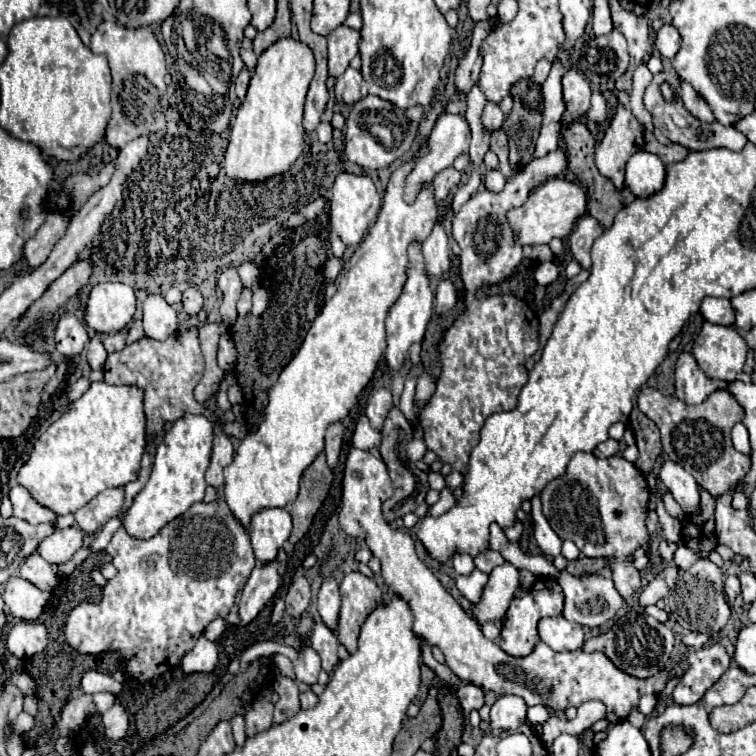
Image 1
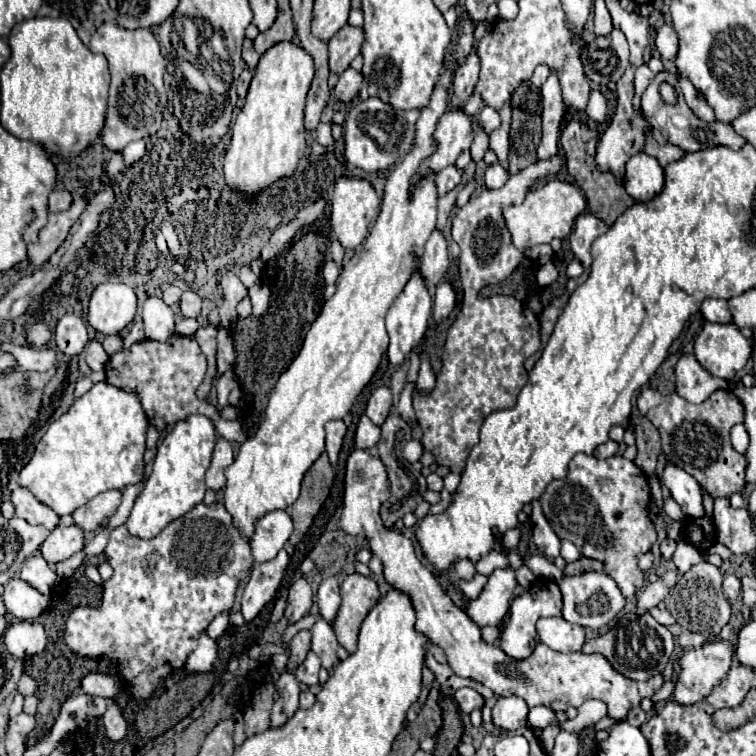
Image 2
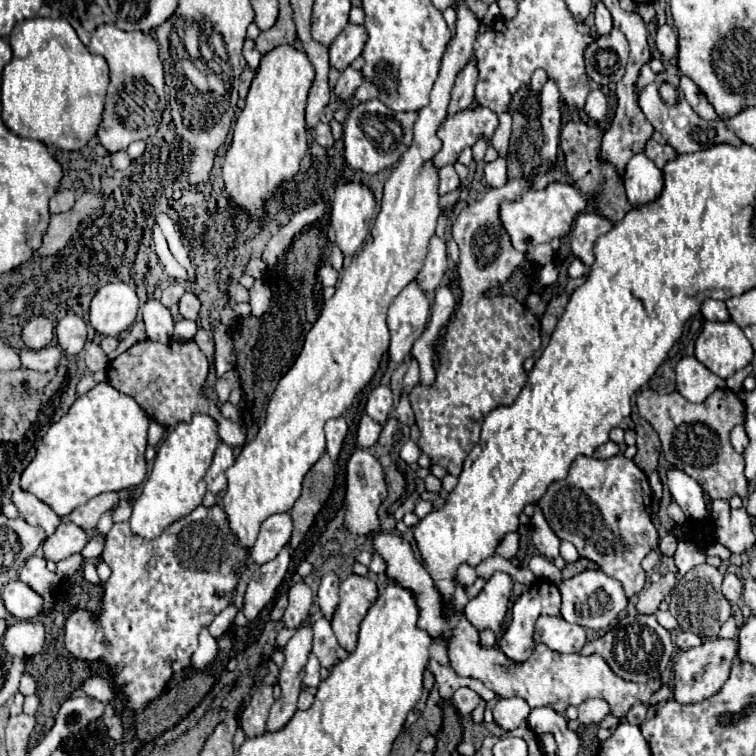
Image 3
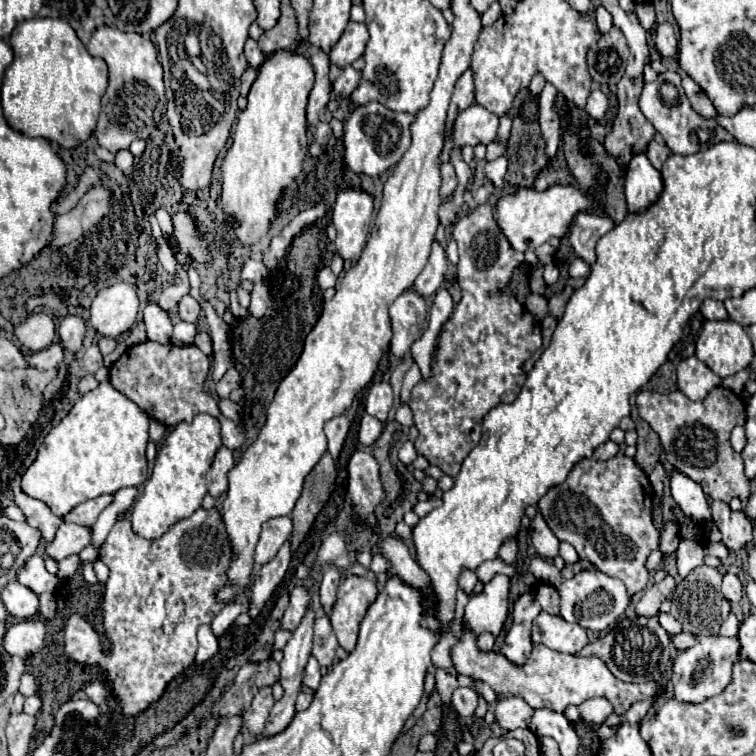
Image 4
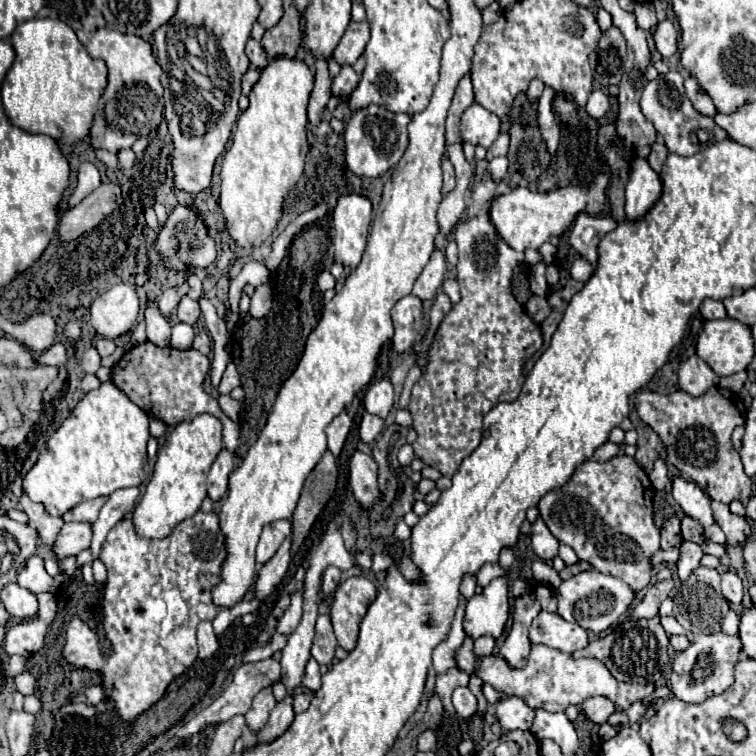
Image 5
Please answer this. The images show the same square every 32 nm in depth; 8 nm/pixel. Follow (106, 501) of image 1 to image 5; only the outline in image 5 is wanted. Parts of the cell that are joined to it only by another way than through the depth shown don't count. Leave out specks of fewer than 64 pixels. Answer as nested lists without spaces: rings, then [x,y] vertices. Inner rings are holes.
[[[100,496],[100,498],[94,498],[94,500],[86,500],[86,502],[78,504],[76,508],[72,508],[70,512],[66,512],[62,516],[62,520],[64,522],[88,522],[88,524],[92,524],[98,518],[98,512],[106,504],[106,500],[108,500],[108,496],[106,498]]]

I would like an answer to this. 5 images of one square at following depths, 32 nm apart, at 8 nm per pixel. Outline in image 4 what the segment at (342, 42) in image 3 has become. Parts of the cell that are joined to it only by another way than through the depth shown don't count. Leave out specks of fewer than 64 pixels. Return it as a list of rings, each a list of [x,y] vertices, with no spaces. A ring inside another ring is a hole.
[[[348,22],[340,40],[330,50],[330,62],[336,64],[338,68],[350,66],[358,56],[362,56],[366,42],[368,42],[366,24]]]

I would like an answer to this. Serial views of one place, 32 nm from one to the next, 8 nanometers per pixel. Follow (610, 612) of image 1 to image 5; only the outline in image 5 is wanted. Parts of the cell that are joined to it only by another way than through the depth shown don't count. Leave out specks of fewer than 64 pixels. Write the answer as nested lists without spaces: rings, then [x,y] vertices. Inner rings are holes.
[[[586,570],[570,580],[564,580],[558,588],[558,614],[568,622],[578,622],[592,632],[604,632],[610,628],[630,606],[634,592],[620,580],[598,570]]]

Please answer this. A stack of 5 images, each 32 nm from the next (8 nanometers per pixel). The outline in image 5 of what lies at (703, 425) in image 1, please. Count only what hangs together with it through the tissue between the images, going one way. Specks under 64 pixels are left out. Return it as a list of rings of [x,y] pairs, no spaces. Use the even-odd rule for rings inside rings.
[[[720,386],[710,388],[700,398],[692,398],[682,390],[668,396],[646,390],[636,394],[634,406],[638,416],[662,438],[668,452],[668,462],[674,464],[680,474],[694,480],[712,500],[724,504],[730,504],[732,500],[746,504],[750,500],[752,480],[746,476],[740,454],[730,442],[732,430],[746,422],[746,408],[738,394]]]

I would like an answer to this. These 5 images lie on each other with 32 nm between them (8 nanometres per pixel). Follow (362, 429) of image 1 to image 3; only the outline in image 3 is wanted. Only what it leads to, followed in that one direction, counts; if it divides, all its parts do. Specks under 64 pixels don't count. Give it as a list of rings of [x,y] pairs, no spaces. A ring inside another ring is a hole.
[[[362,416],[360,418],[360,424],[358,424],[358,434],[356,434],[356,444],[360,448],[370,448],[378,442],[378,436],[380,436],[380,430],[382,426],[378,422],[374,422],[370,416]]]

